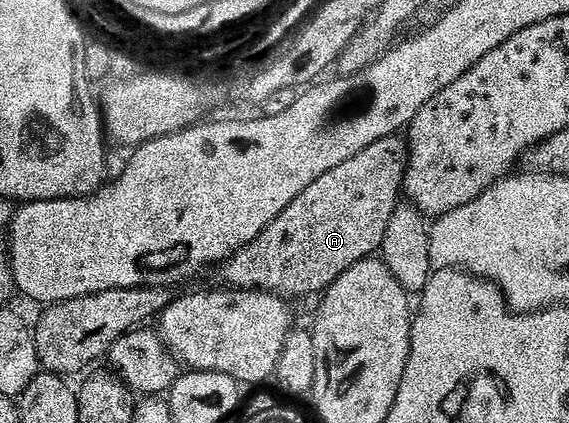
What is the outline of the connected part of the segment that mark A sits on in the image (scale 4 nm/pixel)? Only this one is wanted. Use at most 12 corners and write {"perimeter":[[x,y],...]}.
{"perimeter":[[396,135],[325,171],[222,284],[322,294],[382,250],[401,203]]}

